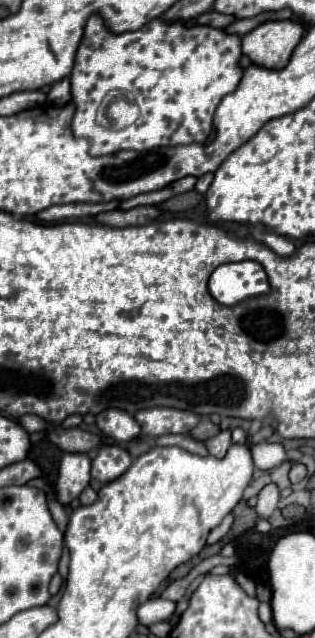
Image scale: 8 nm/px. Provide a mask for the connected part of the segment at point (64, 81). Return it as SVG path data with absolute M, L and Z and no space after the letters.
M61 78L59 82L55 82L47 94L47 100L53 106L63 106L71 102L71 82L69 78Z

